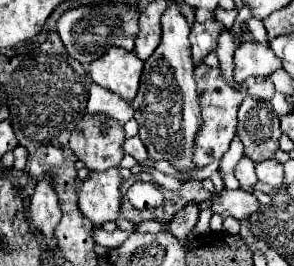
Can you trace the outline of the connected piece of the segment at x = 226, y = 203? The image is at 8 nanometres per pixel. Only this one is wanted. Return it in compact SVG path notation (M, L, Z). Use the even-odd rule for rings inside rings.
M224 189L214 199L210 199L212 213L220 213L222 217L236 217L240 221L248 219L252 213L256 213L258 207L260 207L260 203L254 197L254 193L244 191L244 189L236 189L236 191Z

